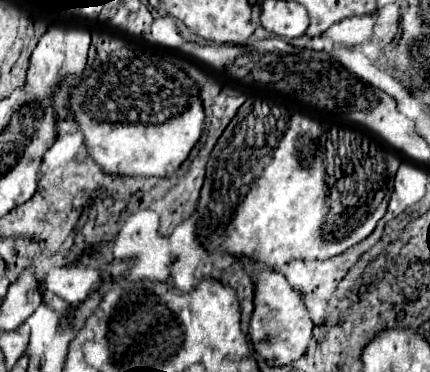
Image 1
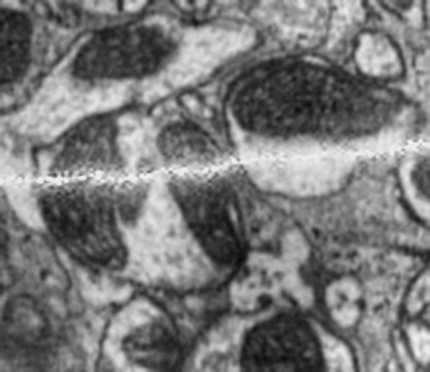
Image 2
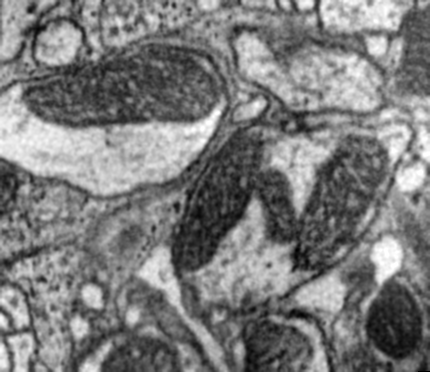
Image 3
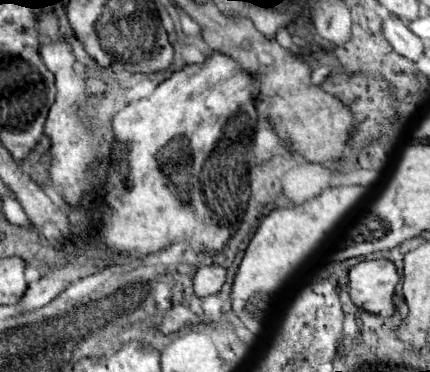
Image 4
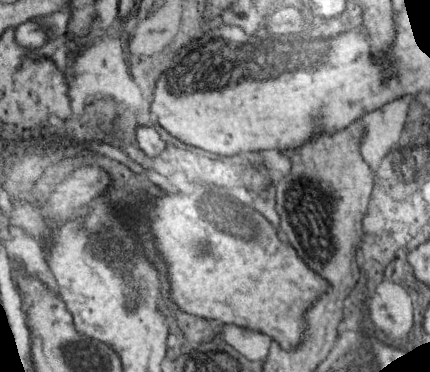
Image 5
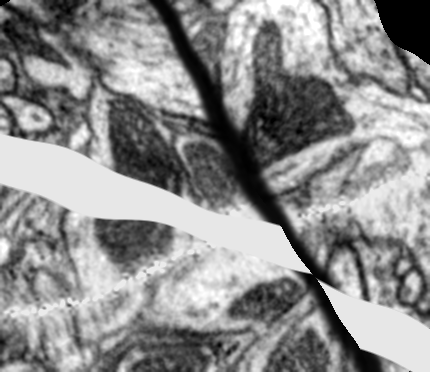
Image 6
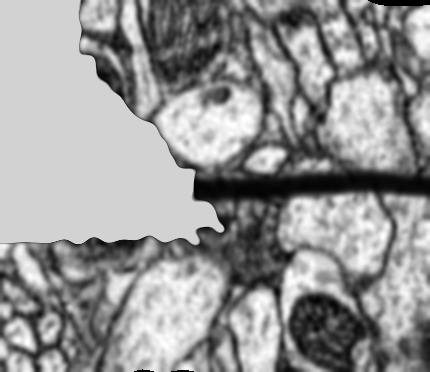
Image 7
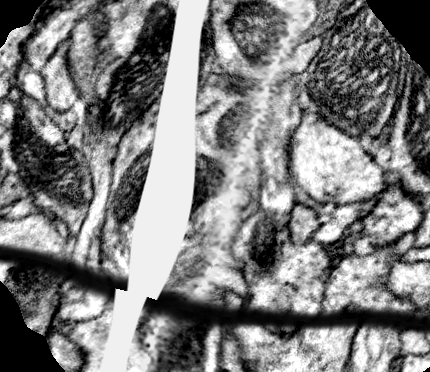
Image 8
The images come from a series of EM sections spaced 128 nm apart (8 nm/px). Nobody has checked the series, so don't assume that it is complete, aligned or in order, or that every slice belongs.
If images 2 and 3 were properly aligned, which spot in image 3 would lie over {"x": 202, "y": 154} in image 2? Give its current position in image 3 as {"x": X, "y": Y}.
{"x": 234, "y": 150}

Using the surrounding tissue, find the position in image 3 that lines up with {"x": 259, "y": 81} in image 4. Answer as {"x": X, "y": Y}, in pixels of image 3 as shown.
{"x": 165, "y": 296}

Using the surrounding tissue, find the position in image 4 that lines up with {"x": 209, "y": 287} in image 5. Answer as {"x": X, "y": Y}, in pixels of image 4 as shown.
{"x": 174, "y": 111}

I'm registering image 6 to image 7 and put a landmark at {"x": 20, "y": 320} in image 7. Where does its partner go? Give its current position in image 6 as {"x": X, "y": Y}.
{"x": 5, "y": 127}

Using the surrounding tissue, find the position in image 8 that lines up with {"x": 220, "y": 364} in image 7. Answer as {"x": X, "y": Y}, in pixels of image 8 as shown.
{"x": 37, "y": 285}

